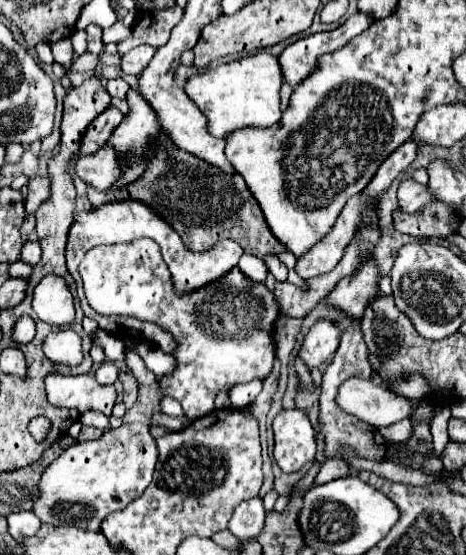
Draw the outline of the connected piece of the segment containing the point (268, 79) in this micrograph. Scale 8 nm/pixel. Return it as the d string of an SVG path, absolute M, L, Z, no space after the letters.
M267 51L243 57L225 65L217 65L203 75L191 77L185 85L185 93L197 103L197 107L209 119L209 133L215 137L227 137L233 129L245 127L269 127L281 119L279 89L283 85L283 73L279 57Z

